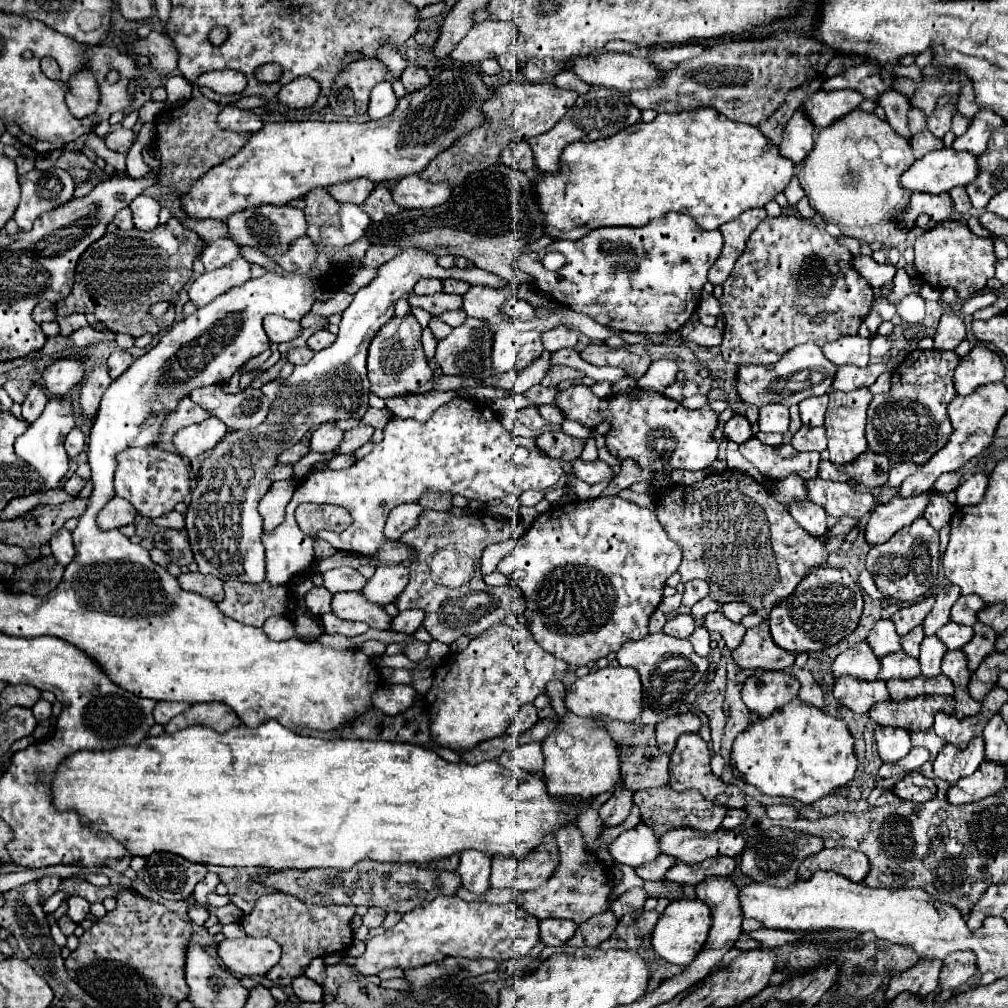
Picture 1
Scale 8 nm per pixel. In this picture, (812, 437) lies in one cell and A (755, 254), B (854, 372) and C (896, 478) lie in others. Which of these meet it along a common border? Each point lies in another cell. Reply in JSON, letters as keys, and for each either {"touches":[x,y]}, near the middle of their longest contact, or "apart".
{"A":"apart","B":"apart","C":"apart"}

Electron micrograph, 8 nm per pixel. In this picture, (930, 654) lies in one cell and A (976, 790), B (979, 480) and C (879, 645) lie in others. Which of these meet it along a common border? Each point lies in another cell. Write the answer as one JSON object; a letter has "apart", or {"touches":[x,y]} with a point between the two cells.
{"A":"apart","B":"apart","C":"apart"}

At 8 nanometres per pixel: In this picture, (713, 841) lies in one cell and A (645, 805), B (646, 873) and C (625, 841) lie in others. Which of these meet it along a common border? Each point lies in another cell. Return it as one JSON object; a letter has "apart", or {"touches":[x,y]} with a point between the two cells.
{"A":{"touches":[690,828]},"B":{"touches":[669,856]},"C":{"touches":[658,845]}}

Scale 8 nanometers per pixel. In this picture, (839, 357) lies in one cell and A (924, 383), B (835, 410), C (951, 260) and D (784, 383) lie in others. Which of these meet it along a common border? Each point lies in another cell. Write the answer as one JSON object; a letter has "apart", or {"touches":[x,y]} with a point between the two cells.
{"A":"apart","B":"apart","C":"apart","D":{"touches":[827,358]}}

